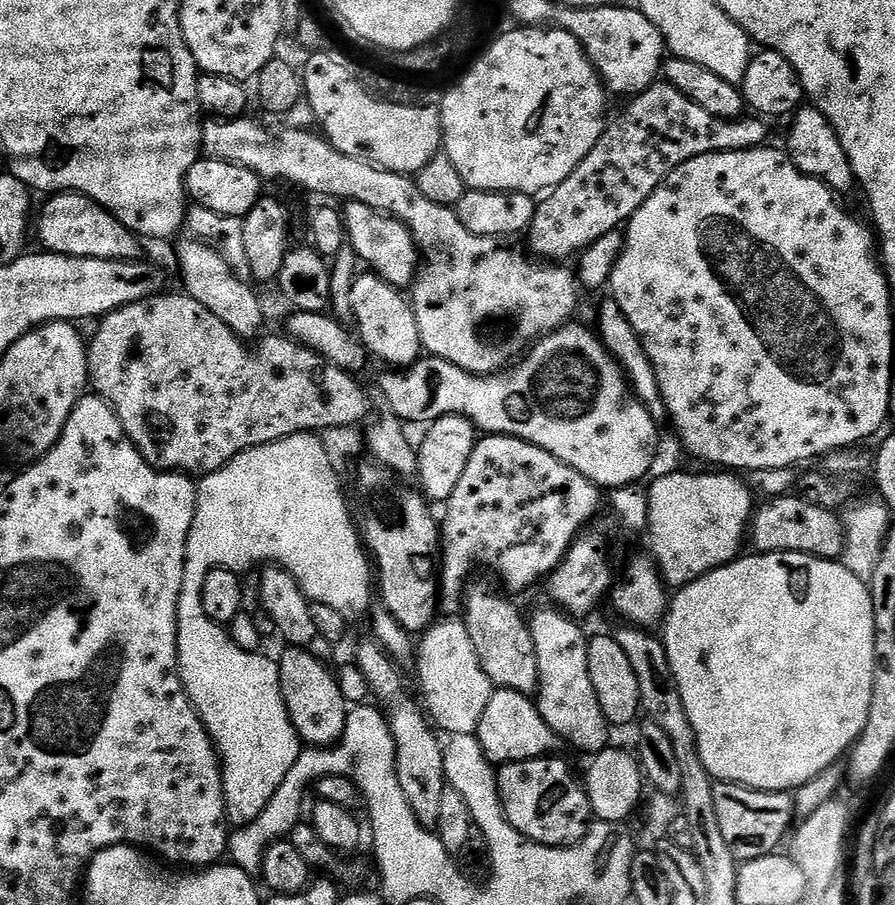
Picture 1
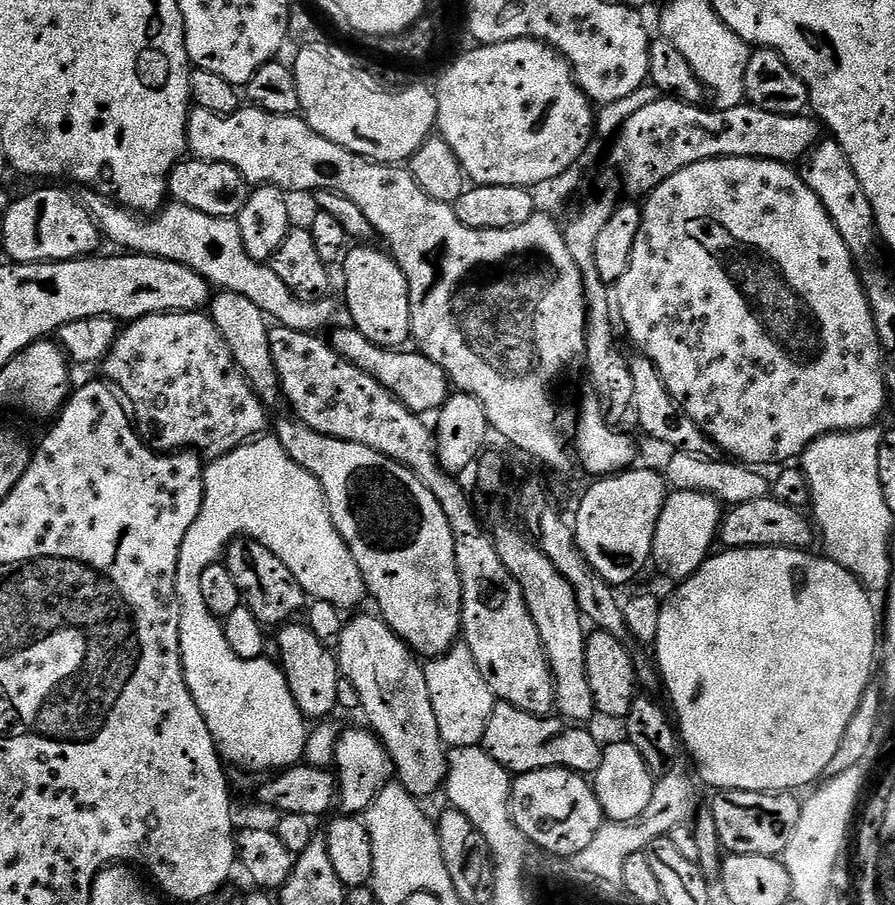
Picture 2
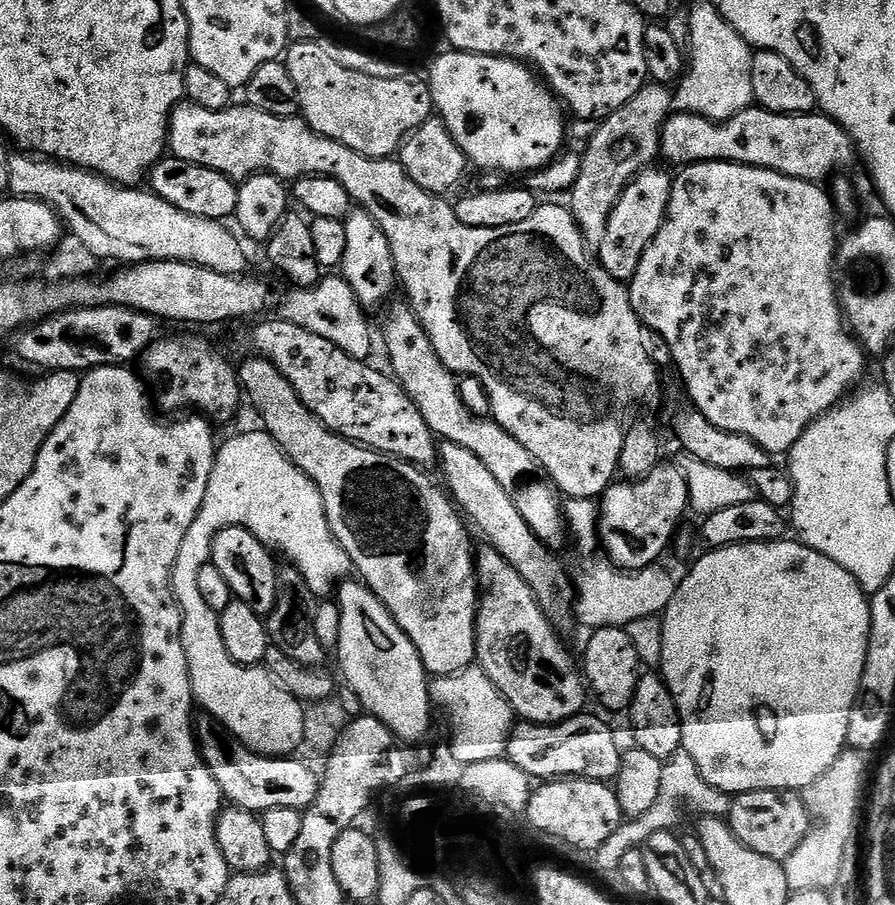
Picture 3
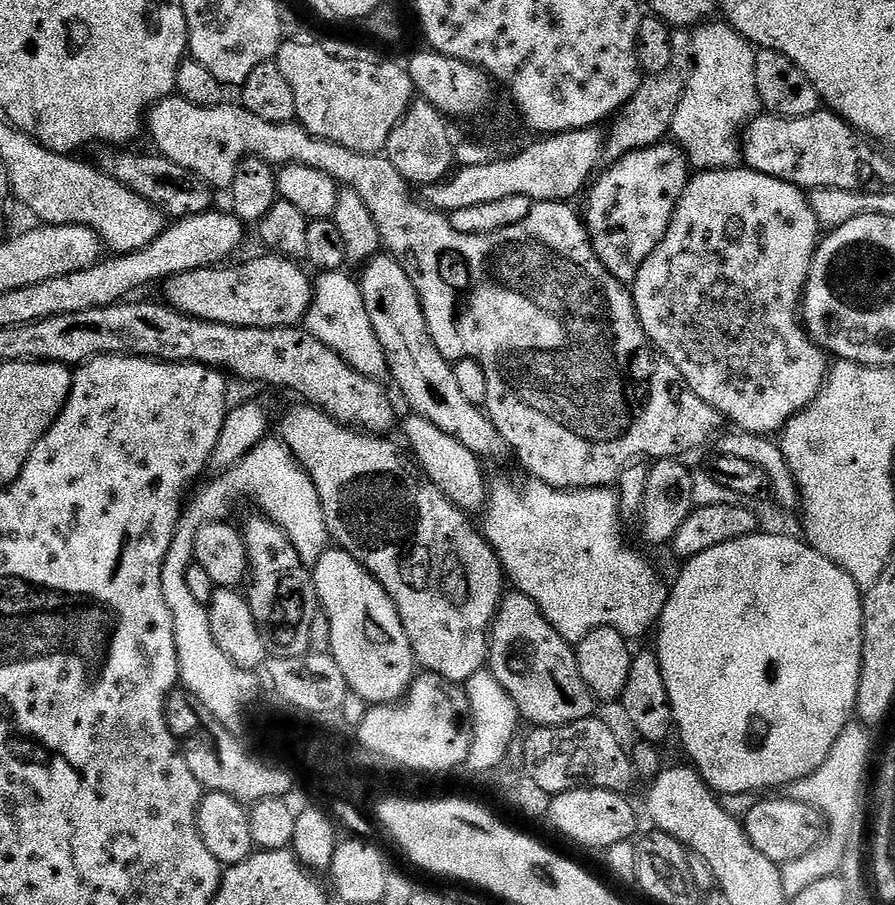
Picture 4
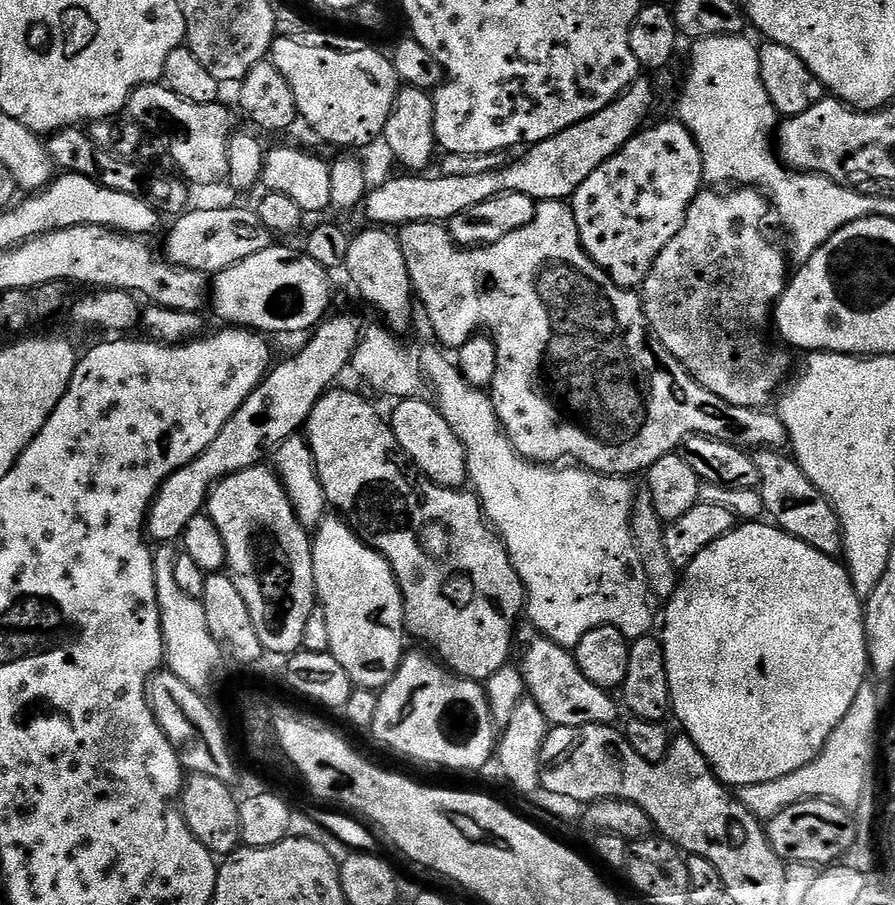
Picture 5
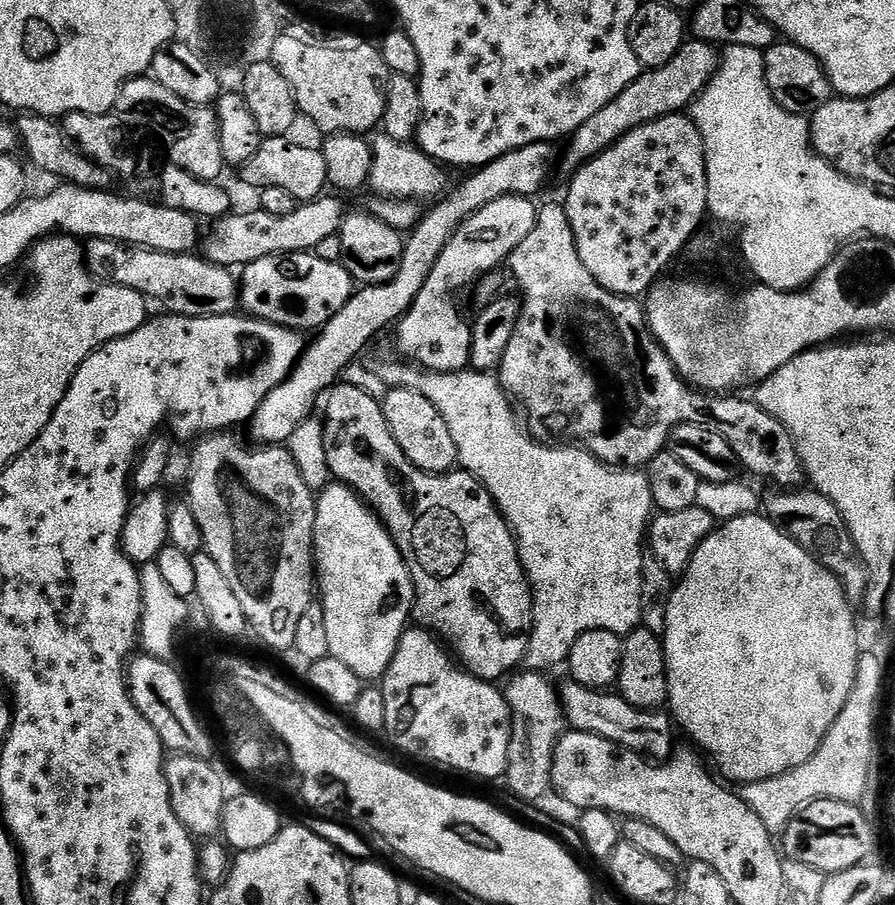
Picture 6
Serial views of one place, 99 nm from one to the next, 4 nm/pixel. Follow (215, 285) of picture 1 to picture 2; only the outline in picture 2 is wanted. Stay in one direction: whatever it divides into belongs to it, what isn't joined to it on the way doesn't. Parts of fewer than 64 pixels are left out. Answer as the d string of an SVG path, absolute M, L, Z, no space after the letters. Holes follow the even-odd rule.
M220 290L211 297L210 315L218 326L238 370L248 379L248 385L254 390L254 394L266 406L281 403L278 370L275 368L274 355L271 353L271 344L268 341L270 324L264 312L258 310L258 306L250 302L250 298Z

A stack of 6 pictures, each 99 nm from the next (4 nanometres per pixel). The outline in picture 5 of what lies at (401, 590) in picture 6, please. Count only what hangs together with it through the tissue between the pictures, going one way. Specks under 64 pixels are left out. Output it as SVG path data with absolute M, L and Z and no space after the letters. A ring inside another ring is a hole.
M336 514L325 515L315 529L312 541L312 561L314 562L316 595L324 609L326 626L330 630L328 652L342 664L343 670L346 670L353 685L373 690L385 688L394 678L400 661L406 655L404 599L392 568L383 554L365 544Z

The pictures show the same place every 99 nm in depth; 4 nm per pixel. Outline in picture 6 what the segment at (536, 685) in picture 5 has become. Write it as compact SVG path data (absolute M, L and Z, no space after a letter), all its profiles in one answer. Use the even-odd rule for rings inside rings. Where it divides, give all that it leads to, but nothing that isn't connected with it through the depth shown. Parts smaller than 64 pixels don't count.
M568 682L568 685L564 689L561 687L558 693L564 709L564 719L575 731L598 734L610 742L621 744L623 748L629 748L631 752L647 754L656 762L667 761L673 755L674 720L667 711L635 708L632 704L627 704L619 694L608 696L612 694L604 690L587 688L575 682Z

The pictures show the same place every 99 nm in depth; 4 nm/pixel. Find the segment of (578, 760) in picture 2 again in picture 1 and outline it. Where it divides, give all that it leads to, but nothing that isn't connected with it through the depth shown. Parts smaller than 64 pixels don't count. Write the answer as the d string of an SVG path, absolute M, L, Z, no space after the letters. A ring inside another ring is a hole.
M496 688L490 702L481 716L475 737L480 742L480 749L493 765L503 766L518 760L538 760L547 757L558 745L558 737L542 718L535 703L525 693Z

